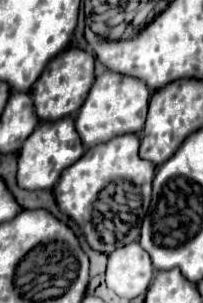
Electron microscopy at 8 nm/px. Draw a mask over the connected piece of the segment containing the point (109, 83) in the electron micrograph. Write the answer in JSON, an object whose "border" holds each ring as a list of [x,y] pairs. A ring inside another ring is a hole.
{"border":[[[106,71],[102,77],[98,77],[94,81],[88,99],[80,107],[76,121],[74,121],[76,131],[82,139],[82,145],[86,149],[90,149],[90,147],[106,143],[118,135],[140,133],[146,123],[148,99],[150,99],[150,93],[148,93],[148,87],[144,81],[138,81],[136,77]]]}

